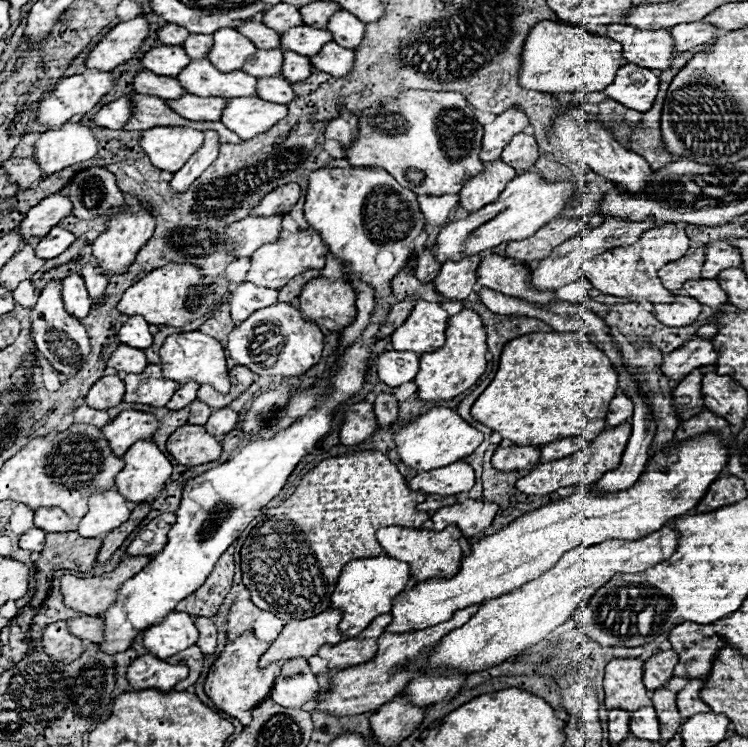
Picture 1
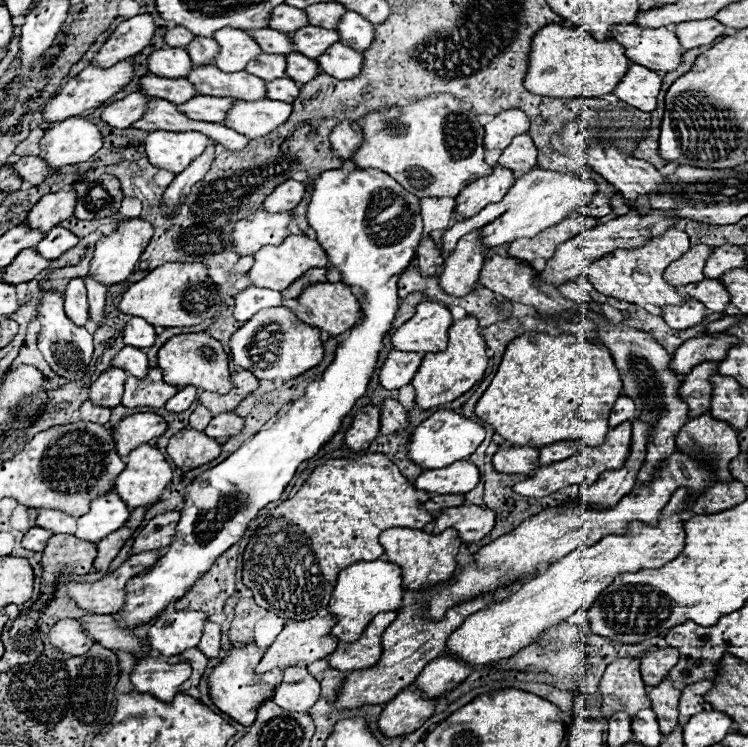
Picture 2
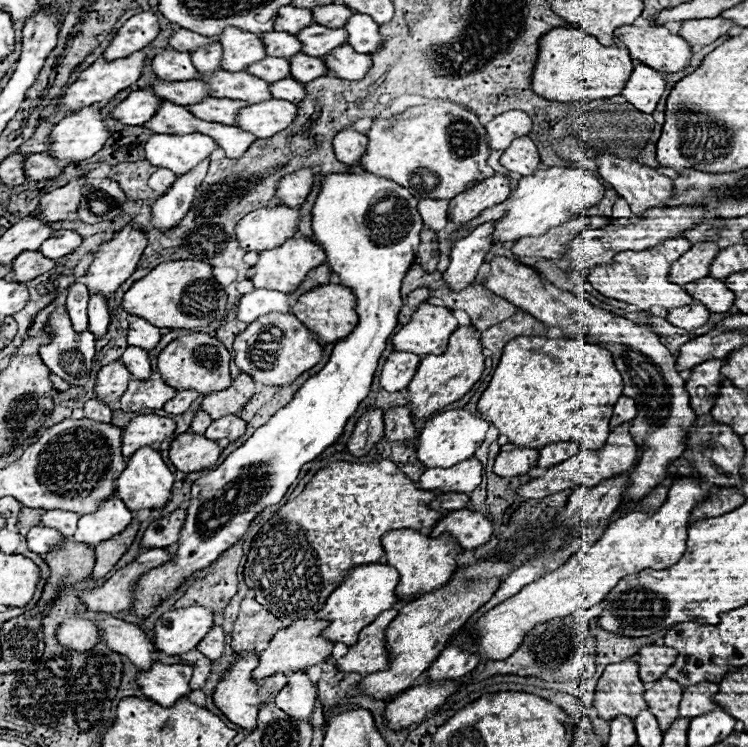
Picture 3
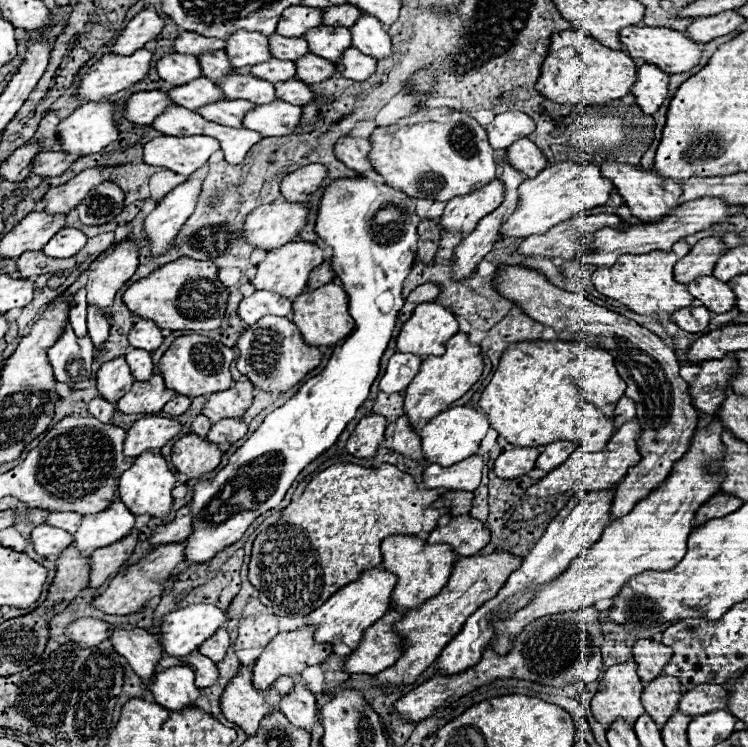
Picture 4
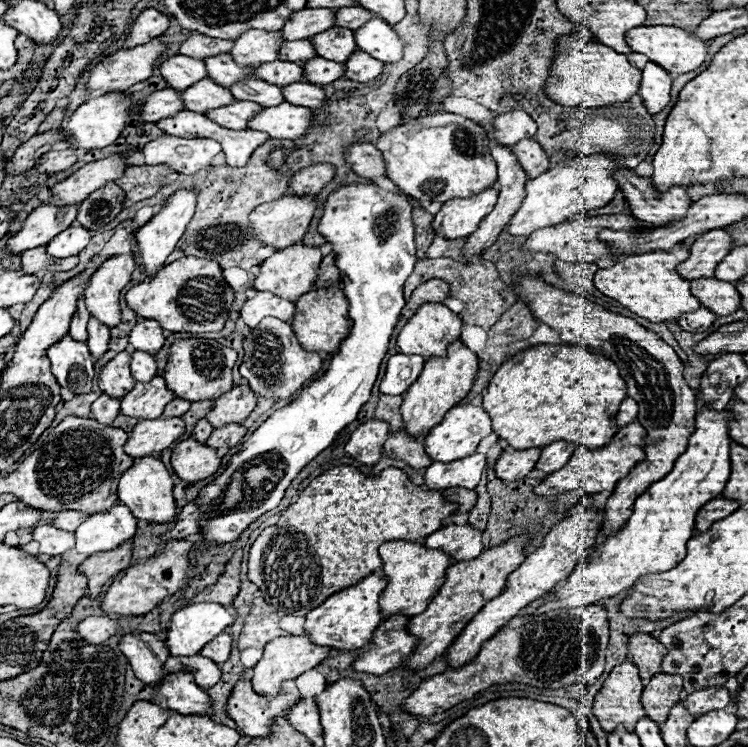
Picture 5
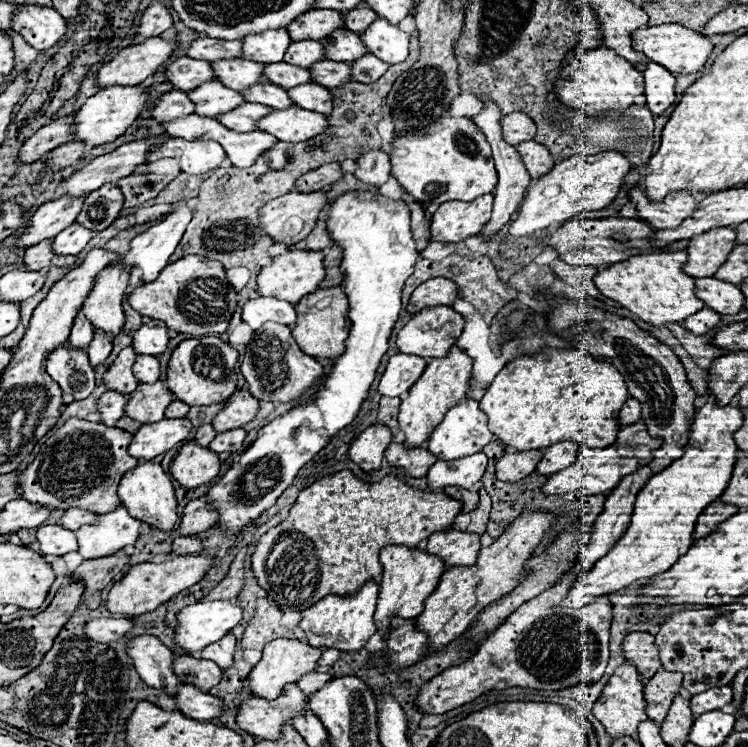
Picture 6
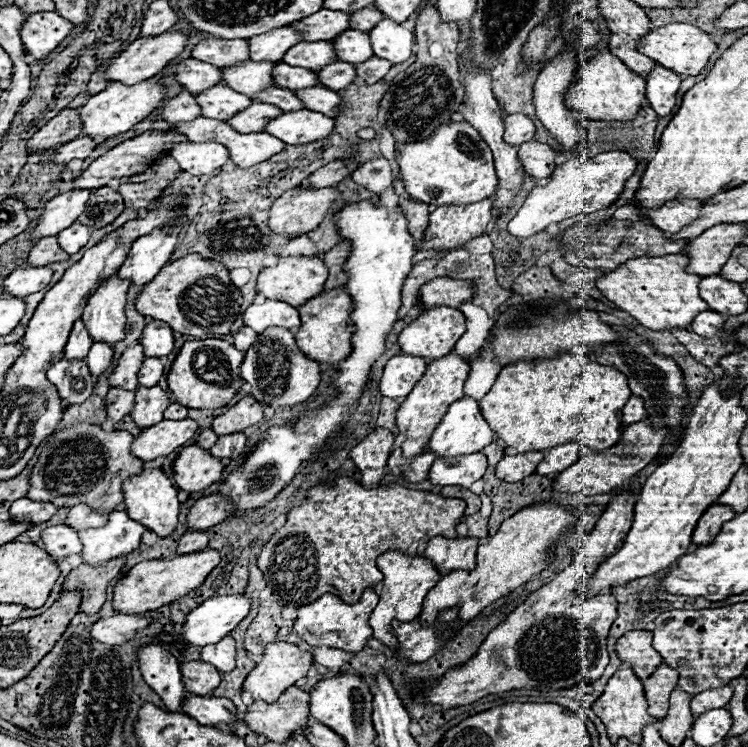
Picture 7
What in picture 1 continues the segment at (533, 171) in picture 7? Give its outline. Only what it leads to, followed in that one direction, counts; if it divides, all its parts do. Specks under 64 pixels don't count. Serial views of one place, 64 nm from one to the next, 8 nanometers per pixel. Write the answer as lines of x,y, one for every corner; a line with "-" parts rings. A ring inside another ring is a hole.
518,134
510,140
510,144
502,152
502,160
516,168
518,172
532,166
538,158
538,144
532,134

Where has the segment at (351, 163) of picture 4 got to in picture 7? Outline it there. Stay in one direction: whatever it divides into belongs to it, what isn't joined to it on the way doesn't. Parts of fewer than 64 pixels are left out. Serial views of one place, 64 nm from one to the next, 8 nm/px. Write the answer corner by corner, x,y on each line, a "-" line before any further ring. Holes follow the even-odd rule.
372,158
358,166
358,170
352,172
352,180
360,186
382,194
392,184
392,168
386,158

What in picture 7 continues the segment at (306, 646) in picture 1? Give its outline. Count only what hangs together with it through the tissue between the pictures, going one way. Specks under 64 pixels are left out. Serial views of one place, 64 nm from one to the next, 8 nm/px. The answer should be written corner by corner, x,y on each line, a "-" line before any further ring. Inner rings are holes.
274,642
274,644
268,644
266,646
266,652
262,656
262,660
252,668
252,672
246,676
244,680
244,690
250,690
252,692
252,698
254,700
264,700
264,702
274,702
278,700
278,696
294,686
300,678
304,678
308,674
308,670
312,668
314,664
314,656
312,652
308,650
302,650
298,648
296,644
290,644
290,642

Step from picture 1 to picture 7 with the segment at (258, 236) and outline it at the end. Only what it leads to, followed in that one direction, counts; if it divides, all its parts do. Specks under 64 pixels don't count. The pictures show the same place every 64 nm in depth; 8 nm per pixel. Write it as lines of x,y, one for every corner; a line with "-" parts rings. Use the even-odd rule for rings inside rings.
336,188
288,190
270,204
268,228
286,238
298,238
312,232
324,220
326,210
338,200
338,196
340,192

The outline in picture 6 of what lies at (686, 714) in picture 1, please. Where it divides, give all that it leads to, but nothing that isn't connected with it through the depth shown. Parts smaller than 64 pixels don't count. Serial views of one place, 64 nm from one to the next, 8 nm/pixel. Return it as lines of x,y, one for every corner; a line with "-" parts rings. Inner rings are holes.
722,686
722,688
710,688
706,692
694,694
690,698
690,708
692,708
692,714
700,716
700,714
710,712
710,710
720,710
728,702
732,702
732,688

